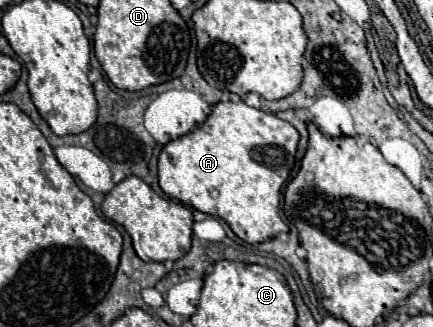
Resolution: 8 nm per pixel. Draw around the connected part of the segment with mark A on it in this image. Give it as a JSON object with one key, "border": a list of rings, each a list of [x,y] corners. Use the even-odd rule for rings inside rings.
{"border":[[[219,101],[213,105],[207,121],[195,131],[167,143],[159,155],[159,187],[165,195],[195,207],[201,213],[221,217],[229,223],[233,233],[245,243],[257,245],[267,239],[277,237],[277,233],[287,233],[289,227],[279,217],[281,187],[291,175],[291,163],[295,161],[299,143],[299,131],[279,119],[273,113],[253,109],[243,101]]]}

